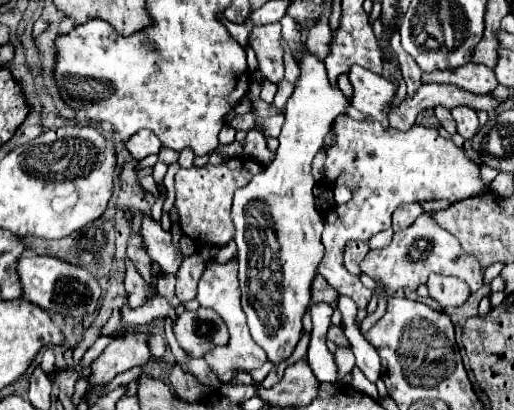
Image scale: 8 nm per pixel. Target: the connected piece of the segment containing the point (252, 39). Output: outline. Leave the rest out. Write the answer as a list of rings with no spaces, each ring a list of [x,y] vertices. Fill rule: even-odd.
[[[281,24],[253,26],[249,34],[249,46],[255,50],[259,60],[259,78],[279,84],[285,74],[283,46],[281,46]]]

